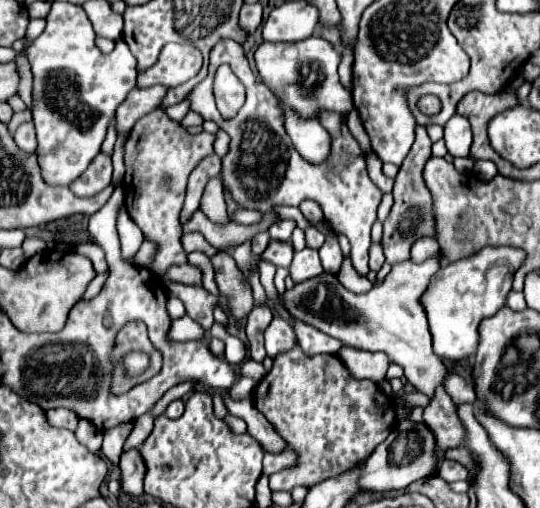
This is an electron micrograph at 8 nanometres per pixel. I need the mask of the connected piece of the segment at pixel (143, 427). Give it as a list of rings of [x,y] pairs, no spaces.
[[[148,411],[148,413],[144,413],[144,415],[140,415],[136,421],[134,421],[134,431],[132,431],[132,435],[128,437],[128,441],[126,441],[126,445],[124,445],[124,451],[126,449],[132,449],[132,447],[138,447],[142,441],[146,441],[146,437],[152,433],[152,429],[154,429],[154,415],[152,415],[152,411]]]

